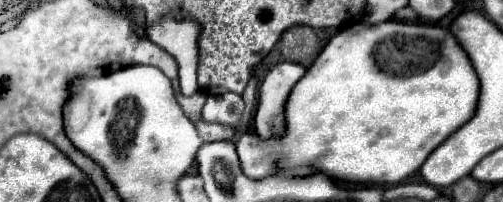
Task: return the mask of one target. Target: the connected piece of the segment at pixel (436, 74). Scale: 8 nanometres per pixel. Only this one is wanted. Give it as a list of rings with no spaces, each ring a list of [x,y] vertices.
[[[387,20],[379,24],[359,24],[347,30],[341,30],[337,36],[329,40],[329,44],[323,48],[323,52],[317,56],[313,66],[305,72],[305,76],[295,84],[295,90],[291,90],[291,98],[287,100],[287,138],[283,142],[263,142],[255,134],[243,134],[241,140],[237,142],[237,154],[241,160],[241,170],[245,176],[259,180],[265,178],[273,172],[275,162],[283,158],[283,166],[315,166],[323,174],[339,180],[349,180],[349,182],[365,182],[365,184],[399,184],[419,172],[427,156],[441,146],[453,132],[457,132],[467,120],[473,118],[477,112],[477,102],[479,102],[479,78],[477,72],[473,70],[473,64],[467,56],[467,52],[461,48],[457,42],[455,34],[451,34],[451,28],[443,26],[429,26],[429,24],[407,24],[407,22],[397,22],[397,20]]]

